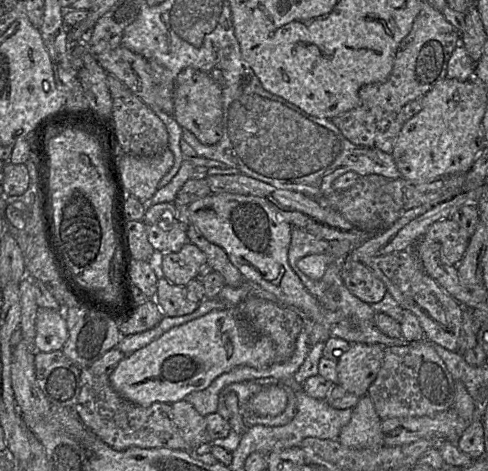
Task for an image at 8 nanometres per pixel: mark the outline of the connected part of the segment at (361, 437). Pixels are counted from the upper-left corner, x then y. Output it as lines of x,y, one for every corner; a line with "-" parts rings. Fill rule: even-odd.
363,395
352,409
350,421
341,429
337,440
355,449
379,449
384,446
381,421
370,397

